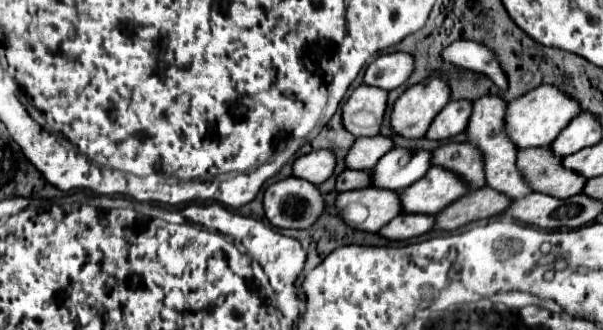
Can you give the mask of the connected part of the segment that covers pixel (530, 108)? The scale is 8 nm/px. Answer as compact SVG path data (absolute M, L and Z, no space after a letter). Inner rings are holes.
M542 85L508 103L504 127L506 127L506 135L510 137L516 149L546 147L550 145L550 141L554 141L554 137L558 137L558 133L566 127L566 123L570 123L578 113L580 113L580 107L574 99L566 97L552 85Z

